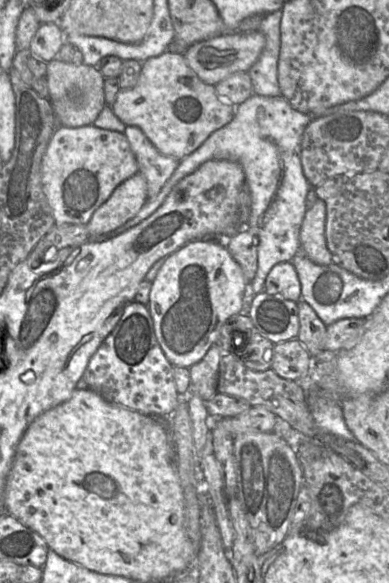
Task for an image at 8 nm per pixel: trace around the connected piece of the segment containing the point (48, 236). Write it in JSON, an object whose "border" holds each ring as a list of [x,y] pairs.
{"border":[[[68,224],[68,225],[54,225],[36,244],[32,252],[30,252],[29,259],[44,260],[43,253],[50,248],[63,249],[66,247],[79,246],[88,241],[89,232],[86,225]]]}

